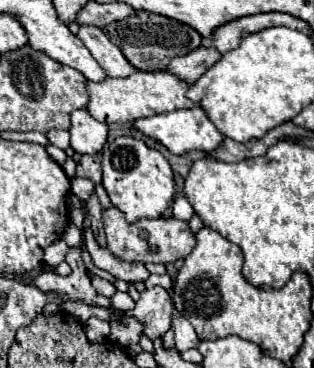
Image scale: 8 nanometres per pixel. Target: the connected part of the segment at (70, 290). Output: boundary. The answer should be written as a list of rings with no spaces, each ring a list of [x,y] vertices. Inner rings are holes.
[[[84,240],[80,246],[72,248],[66,258],[68,258],[68,264],[72,268],[72,274],[62,278],[62,276],[52,276],[54,280],[44,280],[44,272],[38,274],[32,284],[44,292],[44,294],[60,294],[60,298],[64,302],[96,302],[96,306],[108,306],[108,310],[116,310],[112,306],[112,302],[104,296],[100,296],[92,284],[90,284],[90,278],[86,274],[86,266],[84,266],[84,260],[82,260],[82,248],[84,248]]]

